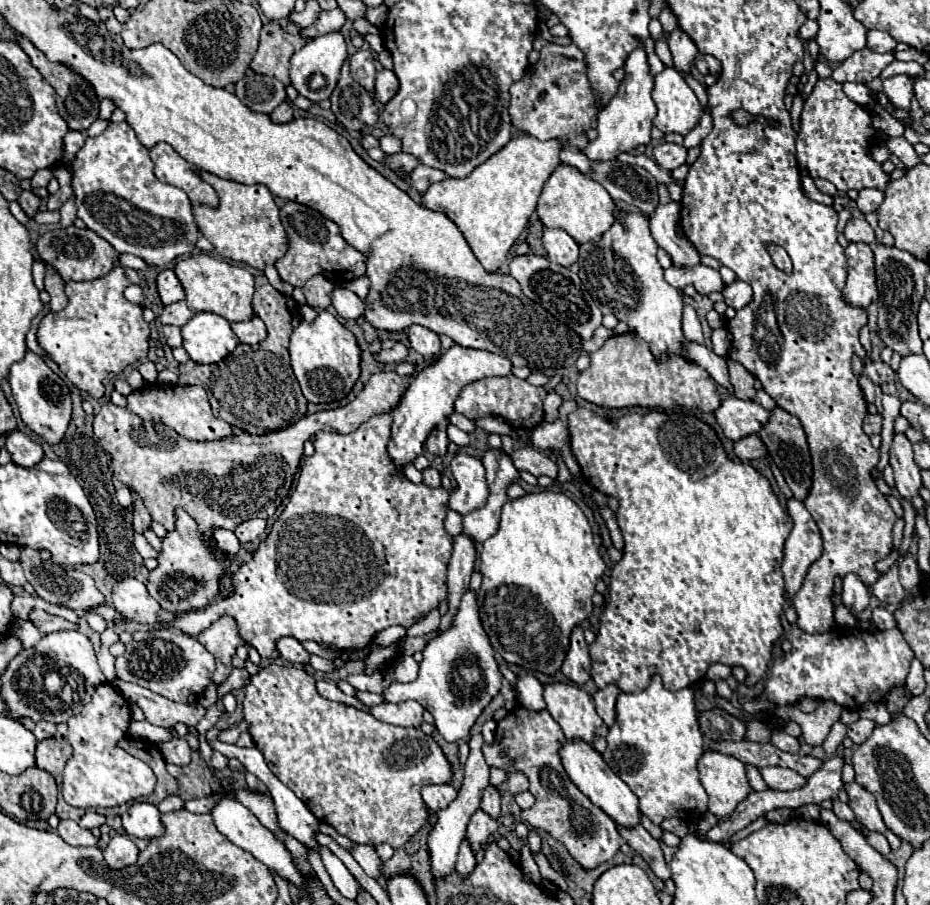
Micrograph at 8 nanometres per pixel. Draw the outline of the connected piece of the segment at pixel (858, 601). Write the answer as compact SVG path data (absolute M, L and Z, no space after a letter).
M847 574L843 578L843 594L841 600L845 606L849 606L855 614L859 614L869 604L869 588L861 582L857 574Z

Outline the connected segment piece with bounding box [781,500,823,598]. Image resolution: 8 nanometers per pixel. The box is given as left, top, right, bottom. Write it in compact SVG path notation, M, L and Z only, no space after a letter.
M789 500L787 512L793 518L793 530L785 540L785 558L781 570L785 576L785 590L793 598L797 590L803 586L807 570L821 556L823 544L817 524L813 522L803 502Z

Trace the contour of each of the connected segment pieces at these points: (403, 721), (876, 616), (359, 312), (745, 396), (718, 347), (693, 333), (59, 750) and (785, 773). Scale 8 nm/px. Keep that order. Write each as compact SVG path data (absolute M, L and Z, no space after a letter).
M419 702L383 703L371 708L371 714L387 724L403 728L419 728L423 724L423 706Z
M877 606L877 608L873 610L873 622L877 624L879 630L891 630L891 628L897 626L895 616L893 616L889 610L885 610L883 606Z
M335 288L331 294L331 304L345 320L357 320L359 316L363 316L365 310L363 300L349 288Z
M727 360L729 362L729 374L731 374L731 386L733 386L733 394L741 400L753 400L755 398L755 388L753 382L755 378L737 362Z
M725 328L713 330L711 342L713 342L713 352L717 356L727 356L727 350L729 350L729 334L727 334Z
M685 306L683 310L683 334L689 342L699 342L703 344L703 332L701 332L701 324L697 320L697 314L691 306Z
M47 738L37 744L35 752L35 764L47 772L51 772L61 788L61 778L63 778L63 768L65 762L73 756L73 748L65 738Z
M767 766L759 770L763 780L767 782L769 788L773 790L797 790L801 786L805 786L805 778L801 774L797 774L795 770L789 768L779 768L779 766Z

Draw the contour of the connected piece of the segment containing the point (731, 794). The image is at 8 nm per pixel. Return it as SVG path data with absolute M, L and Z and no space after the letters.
M705 752L697 764L699 780L709 794L709 812L725 820L741 800L751 792L745 778L745 764L733 756L719 752Z

